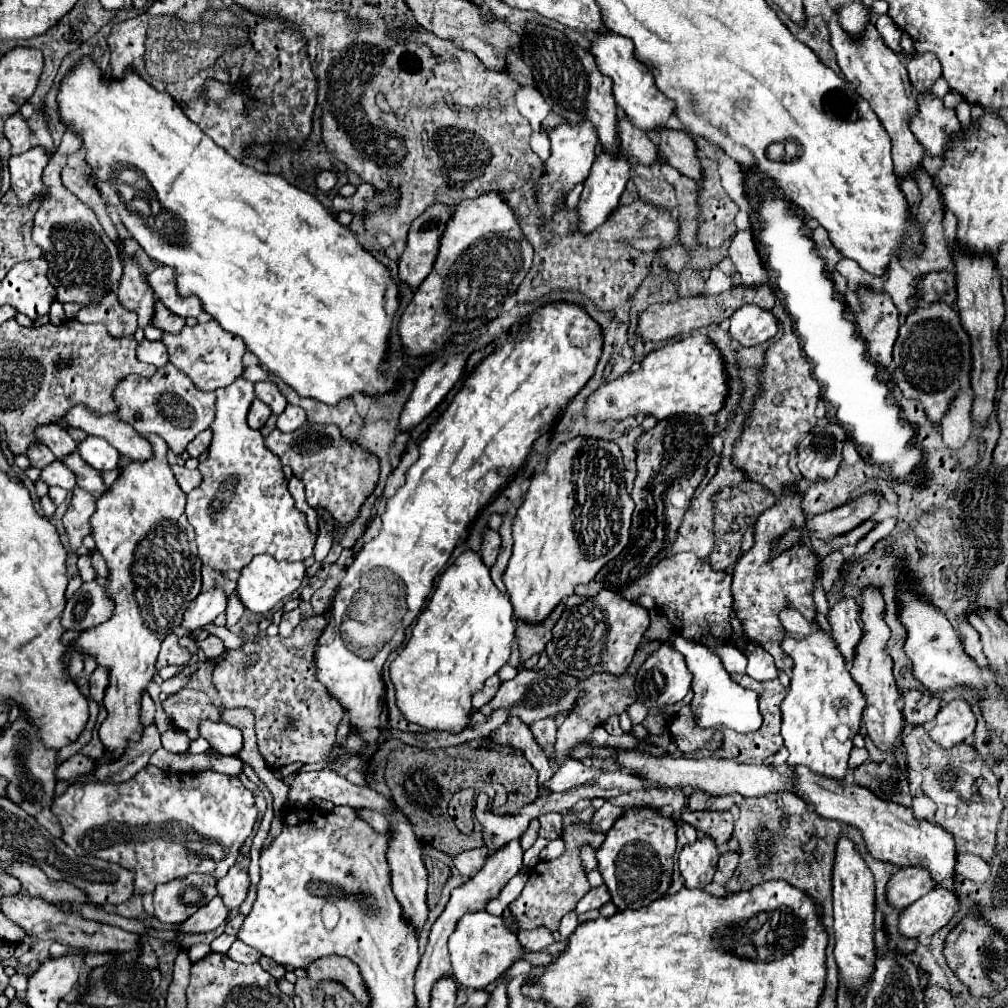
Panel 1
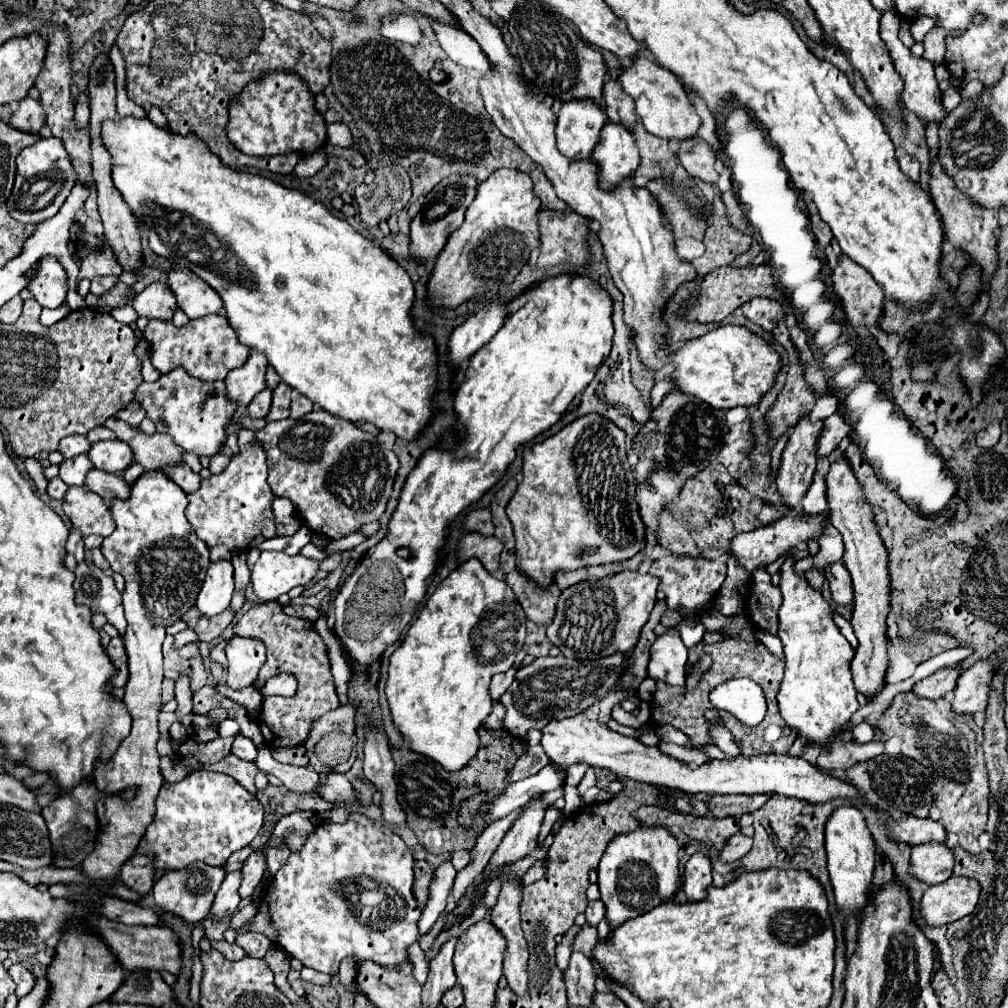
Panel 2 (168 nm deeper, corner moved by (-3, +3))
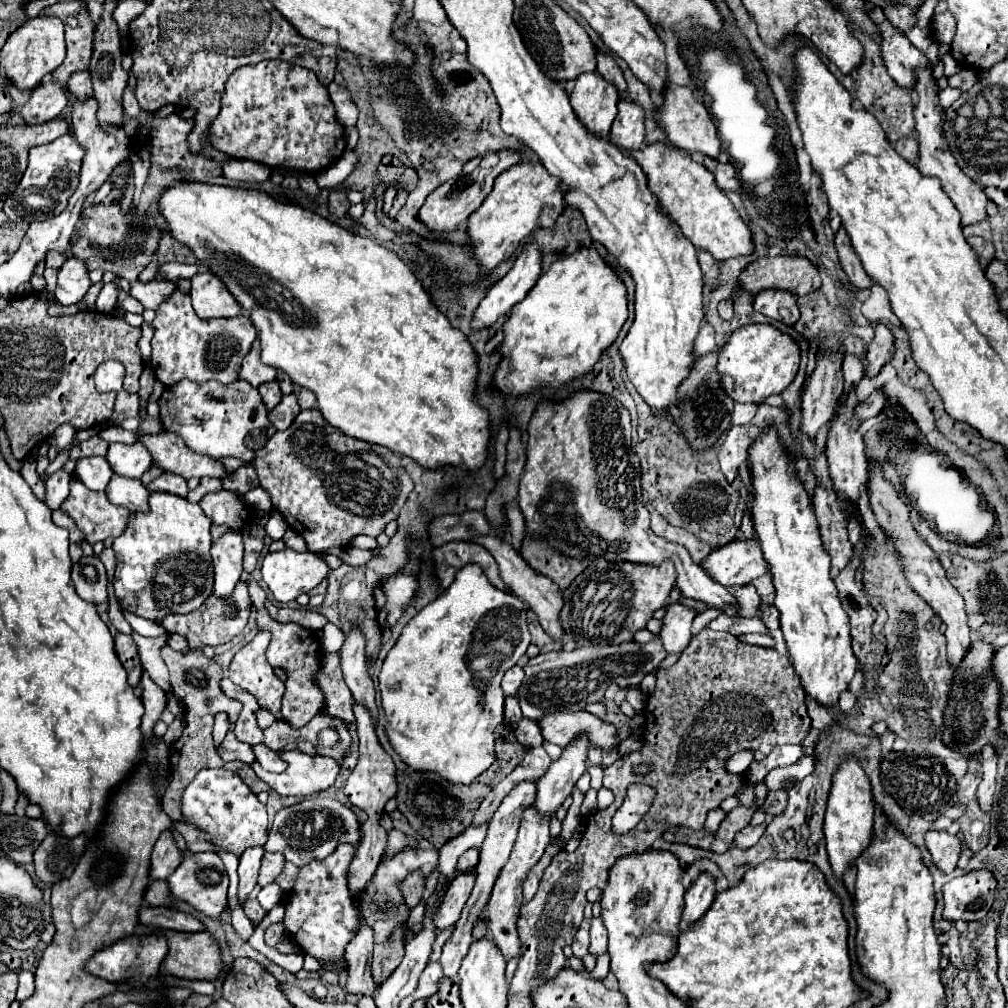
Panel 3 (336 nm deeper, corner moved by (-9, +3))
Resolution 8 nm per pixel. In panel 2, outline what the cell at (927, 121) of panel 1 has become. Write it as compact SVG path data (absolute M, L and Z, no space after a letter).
M890 9L882 15L882 39L886 39L886 45L890 47L890 53L892 53L892 59L894 59L894 65L896 65L896 71L900 73L900 77L904 79L904 93L902 93L902 103L906 105L908 111L916 113L918 119L924 123L924 125L930 125L930 123L942 123L948 115L948 111L944 109L942 105L942 91L938 87L938 81L934 77L934 65L922 57L914 57L910 53L908 47L902 45L902 41L898 39L898 31L900 31L900 15Z

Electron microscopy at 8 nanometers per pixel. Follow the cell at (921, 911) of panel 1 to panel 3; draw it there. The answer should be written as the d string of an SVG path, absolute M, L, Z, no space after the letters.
M978 869L954 877L944 885L944 919L976 921L984 919L994 905L996 879L992 871Z

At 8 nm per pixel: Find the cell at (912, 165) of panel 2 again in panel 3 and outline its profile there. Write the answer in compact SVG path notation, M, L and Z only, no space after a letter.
M908 135L908 137L902 137L896 141L894 145L896 153L900 157L904 157L908 163L916 163L918 161L918 141L914 135Z

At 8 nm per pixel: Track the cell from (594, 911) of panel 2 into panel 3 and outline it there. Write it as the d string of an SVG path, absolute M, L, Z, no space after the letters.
M594 917L592 919L592 927L590 927L590 947L588 947L588 953L594 955L594 957L600 957L602 953L606 953L606 945L608 945L606 927L604 927L602 919Z

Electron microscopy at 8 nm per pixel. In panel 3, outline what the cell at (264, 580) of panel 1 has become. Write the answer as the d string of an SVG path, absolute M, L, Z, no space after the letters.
M284 547L282 551L276 551L276 553L268 553L264 557L264 563L262 563L262 577L264 577L264 583L268 585L268 589L272 591L274 599L280 601L280 603L288 603L288 601L294 601L300 593L308 593L310 589L314 589L322 579L326 579L326 575L330 573L326 561L318 555L312 555L308 551L294 551L290 547Z

